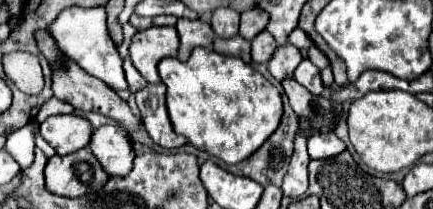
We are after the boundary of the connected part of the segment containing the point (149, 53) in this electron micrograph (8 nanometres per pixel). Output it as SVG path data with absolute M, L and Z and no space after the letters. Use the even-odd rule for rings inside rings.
M151 26L147 30L139 30L131 38L129 56L133 66L147 82L159 82L157 64L161 58L177 56L179 50L179 36L173 26Z

